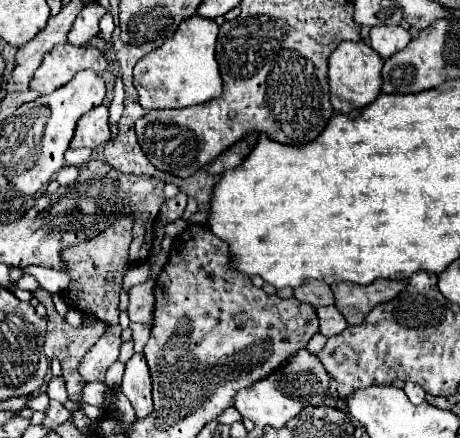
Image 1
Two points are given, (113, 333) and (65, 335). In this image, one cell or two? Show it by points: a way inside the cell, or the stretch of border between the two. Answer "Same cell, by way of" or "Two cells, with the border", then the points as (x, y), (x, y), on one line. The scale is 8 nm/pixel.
Two cells, with the border (88, 382), (80, 376), (78, 370), (80, 362), (86, 355), (86, 352), (102, 337), (108, 326)

